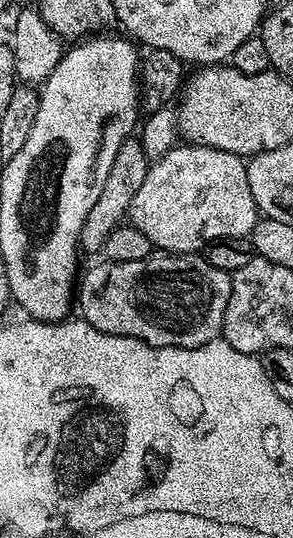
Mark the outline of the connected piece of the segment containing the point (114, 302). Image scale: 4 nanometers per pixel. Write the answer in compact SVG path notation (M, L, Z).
M152 254L143 260L136 262L116 262L115 260L106 260L101 262L95 268L90 268L86 272L86 277L81 277L80 283L76 288L76 304L82 307L80 312L81 319L86 320L96 330L100 330L104 334L112 334L113 336L127 336L128 338L136 338L142 340L145 344L151 344L154 348L195 348L201 344L206 344L210 340L219 339L222 331L222 323L224 322L224 314L228 306L228 298L230 297L230 278L231 273L222 269L217 269L205 260L202 254Z

